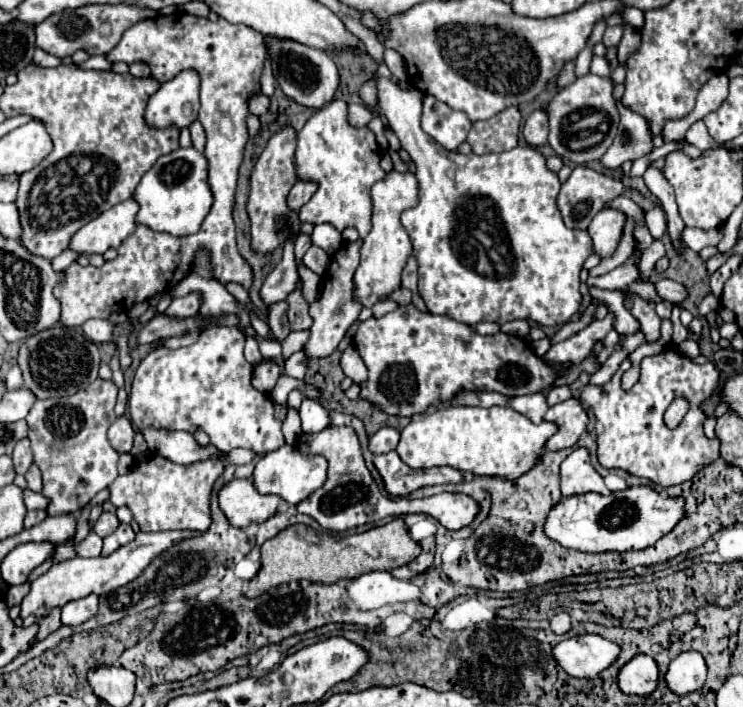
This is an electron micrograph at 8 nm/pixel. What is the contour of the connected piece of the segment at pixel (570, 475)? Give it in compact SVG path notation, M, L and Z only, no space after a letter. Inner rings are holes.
M577 447L561 463L561 493L563 497L569 497L589 491L601 495L609 493L609 489L603 483L603 477L593 469L589 461L589 451L585 447Z

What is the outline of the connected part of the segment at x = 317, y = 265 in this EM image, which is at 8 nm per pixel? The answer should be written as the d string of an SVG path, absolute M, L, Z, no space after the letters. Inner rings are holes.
M311 245L309 251L305 253L303 257L303 265L307 265L311 271L315 271L317 275L323 275L329 267L329 255L321 249L321 247L315 247Z

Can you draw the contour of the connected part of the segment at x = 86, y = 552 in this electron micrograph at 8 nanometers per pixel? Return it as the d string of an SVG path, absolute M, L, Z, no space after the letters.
M89 533L89 537L83 543L79 543L77 555L79 557L99 557L101 545L103 545L103 539L97 533Z

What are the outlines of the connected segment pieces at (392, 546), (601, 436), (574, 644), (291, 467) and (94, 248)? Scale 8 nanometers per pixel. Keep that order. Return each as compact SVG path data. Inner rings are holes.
M399 517L381 527L349 537L317 533L307 525L291 525L261 545L261 569L247 583L245 597L253 599L271 587L299 579L317 583L335 583L339 579L355 579L371 571L391 571L401 565L407 565L419 553L421 553L419 543L415 543L409 537Z
M669 343L661 353L645 357L641 361L639 381L625 391L621 387L623 373L631 369L629 361L623 361L613 379L601 387L585 387L581 403L593 409L597 417L597 459L605 469L623 469L635 477L651 479L655 485L671 487L691 481L701 469L719 459L721 441L709 439L703 433L705 413L701 403L709 399L719 387L719 371L713 363L693 363L685 357L677 345ZM675 397L689 399L689 413L683 417L679 427L669 429L663 423L663 413Z
M579 635L553 647L553 659L571 677L595 677L617 659L617 645L601 635Z
M283 445L259 459L253 471L253 479L259 493L273 493L283 497L287 503L297 505L327 481L327 459L323 455L303 455L299 449Z
M127 199L123 203L113 205L109 211L101 213L89 225L83 225L69 245L69 249L77 253L105 253L109 247L119 247L129 235L133 235L137 227L137 211L139 205L135 199Z

